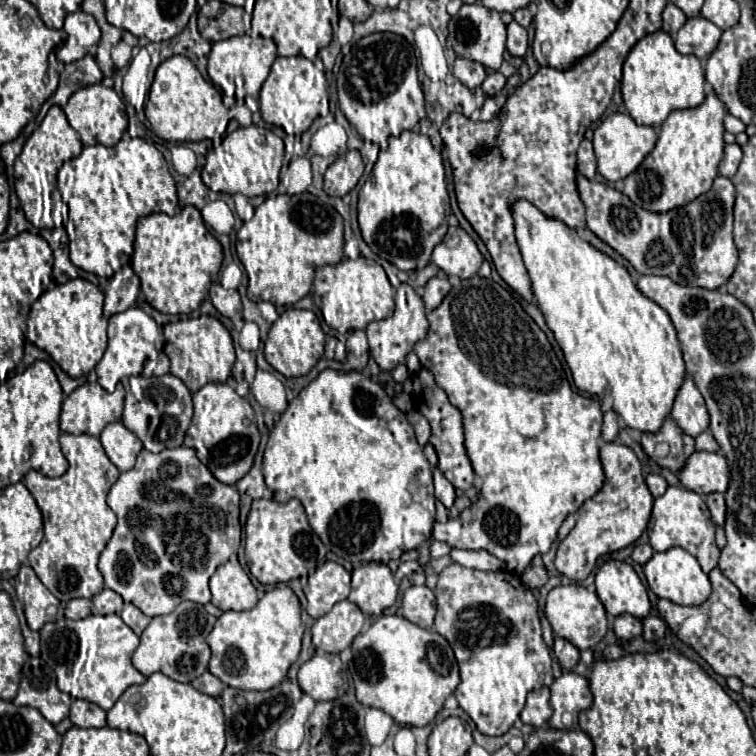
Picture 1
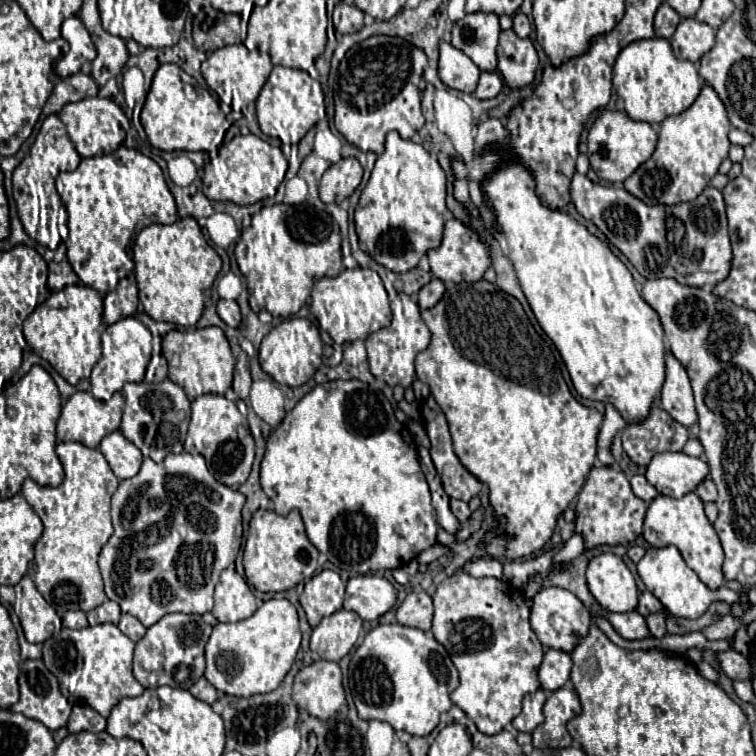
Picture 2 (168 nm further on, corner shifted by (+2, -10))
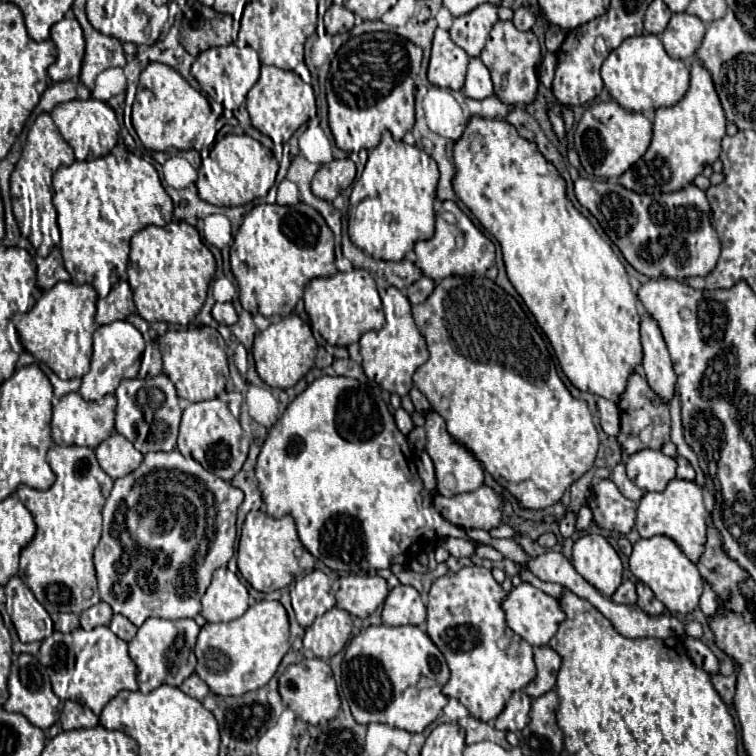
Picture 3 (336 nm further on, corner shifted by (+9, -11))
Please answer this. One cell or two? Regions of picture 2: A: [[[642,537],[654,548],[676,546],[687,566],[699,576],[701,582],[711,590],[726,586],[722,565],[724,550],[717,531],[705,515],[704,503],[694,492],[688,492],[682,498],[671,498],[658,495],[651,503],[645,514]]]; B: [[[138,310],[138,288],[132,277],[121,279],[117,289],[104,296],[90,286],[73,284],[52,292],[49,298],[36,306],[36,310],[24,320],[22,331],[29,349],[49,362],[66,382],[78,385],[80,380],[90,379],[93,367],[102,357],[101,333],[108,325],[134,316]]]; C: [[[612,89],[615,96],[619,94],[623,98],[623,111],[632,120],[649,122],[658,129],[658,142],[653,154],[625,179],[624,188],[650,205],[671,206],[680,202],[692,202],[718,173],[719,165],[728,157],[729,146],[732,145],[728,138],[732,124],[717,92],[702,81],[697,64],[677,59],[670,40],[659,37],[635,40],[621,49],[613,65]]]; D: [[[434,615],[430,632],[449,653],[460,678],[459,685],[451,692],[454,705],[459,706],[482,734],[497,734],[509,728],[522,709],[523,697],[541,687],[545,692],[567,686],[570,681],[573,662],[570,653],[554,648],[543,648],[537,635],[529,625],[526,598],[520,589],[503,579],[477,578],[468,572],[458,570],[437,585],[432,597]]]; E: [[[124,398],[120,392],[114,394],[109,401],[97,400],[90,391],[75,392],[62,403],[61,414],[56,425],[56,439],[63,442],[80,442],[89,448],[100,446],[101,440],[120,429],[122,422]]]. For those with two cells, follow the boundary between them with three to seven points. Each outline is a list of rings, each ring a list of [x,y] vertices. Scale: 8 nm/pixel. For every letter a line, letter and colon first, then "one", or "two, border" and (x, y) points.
A: one
B: two, border (103, 296), (102, 320), (107, 325)
C: two, border (703, 82), (694, 100), (683, 111), (668, 115), (657, 126)
D: two, border (543, 649), (543, 656), (537, 669), (540, 686)
E: one

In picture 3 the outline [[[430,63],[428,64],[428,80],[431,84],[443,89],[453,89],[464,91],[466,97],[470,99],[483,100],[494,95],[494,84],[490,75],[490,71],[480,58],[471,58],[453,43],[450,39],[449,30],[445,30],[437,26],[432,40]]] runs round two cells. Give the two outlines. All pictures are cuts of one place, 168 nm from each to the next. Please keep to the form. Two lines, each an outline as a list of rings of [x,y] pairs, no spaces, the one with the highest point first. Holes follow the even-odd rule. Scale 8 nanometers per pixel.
[[[437,26],[432,40],[428,80],[443,89],[462,90],[470,58],[450,39],[449,30]]]
[[[470,58],[462,91],[466,97],[476,100],[495,94],[490,71],[480,58]]]

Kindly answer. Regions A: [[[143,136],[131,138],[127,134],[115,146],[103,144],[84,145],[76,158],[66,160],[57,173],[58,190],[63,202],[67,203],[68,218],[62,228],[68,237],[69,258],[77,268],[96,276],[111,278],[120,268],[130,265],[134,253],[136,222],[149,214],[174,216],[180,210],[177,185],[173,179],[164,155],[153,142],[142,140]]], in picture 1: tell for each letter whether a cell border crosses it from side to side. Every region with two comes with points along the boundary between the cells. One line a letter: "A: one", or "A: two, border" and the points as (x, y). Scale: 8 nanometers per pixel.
A: one

